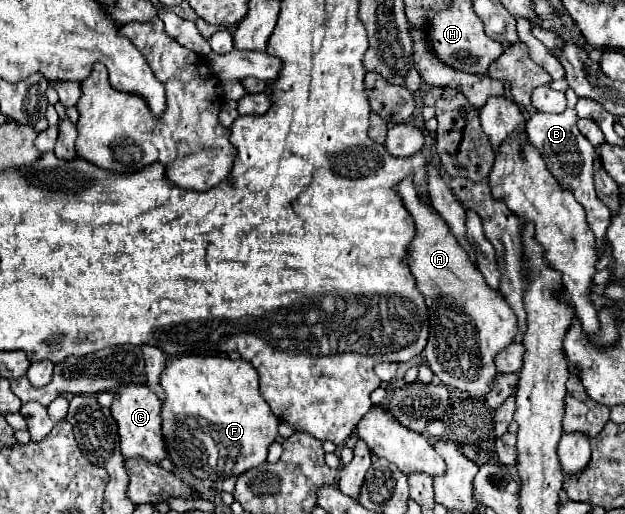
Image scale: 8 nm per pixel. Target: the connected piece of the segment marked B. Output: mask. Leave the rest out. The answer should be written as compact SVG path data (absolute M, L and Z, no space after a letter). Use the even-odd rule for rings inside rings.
M567 108L561 114L545 114L545 112L535 112L527 120L527 138L529 142L537 148L537 152L545 158L545 164L549 172L557 178L557 182L569 190L577 202L585 208L587 212L587 222L597 238L597 252L601 252L605 232L609 228L609 210L607 206L597 198L595 188L593 188L593 162L595 162L595 146L589 144L589 140L579 132L577 128L577 112Z

